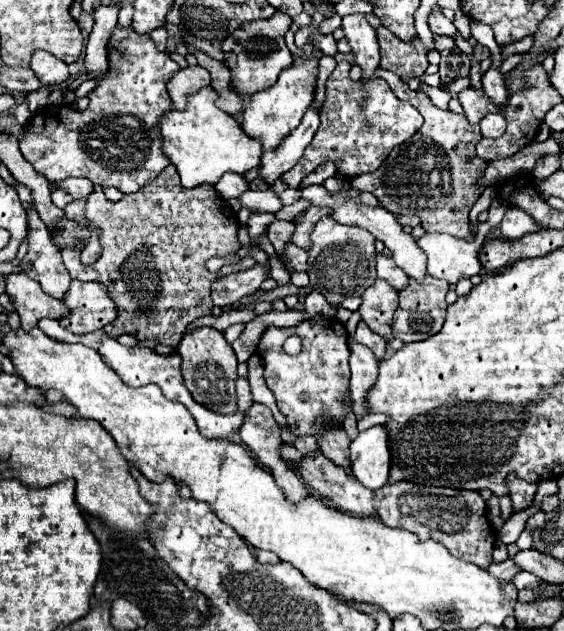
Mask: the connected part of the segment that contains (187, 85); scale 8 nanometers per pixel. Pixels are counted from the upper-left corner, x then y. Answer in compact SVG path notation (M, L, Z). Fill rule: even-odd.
M186 67L176 73L176 77L168 83L168 93L172 97L172 105L176 109L186 109L188 97L198 93L202 87L210 85L210 73L202 67Z

